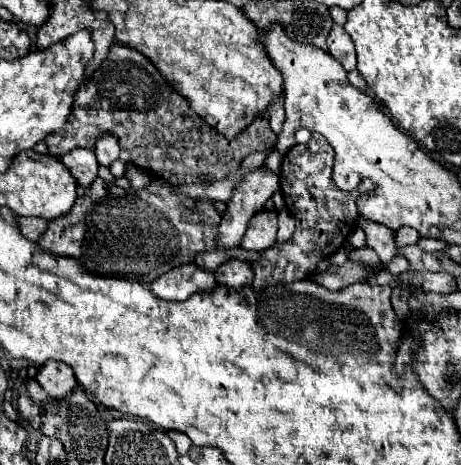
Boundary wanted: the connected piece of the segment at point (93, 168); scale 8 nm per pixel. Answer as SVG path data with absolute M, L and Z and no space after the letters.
M73 149L65 155L59 155L57 159L71 171L81 187L91 185L93 177L97 177L97 159L93 157L91 149Z

